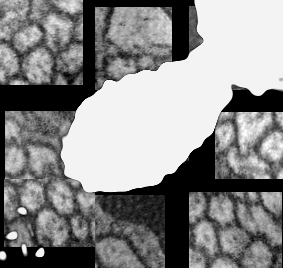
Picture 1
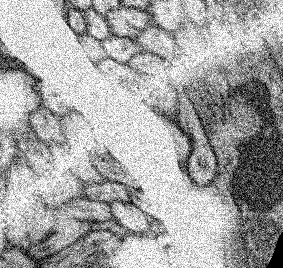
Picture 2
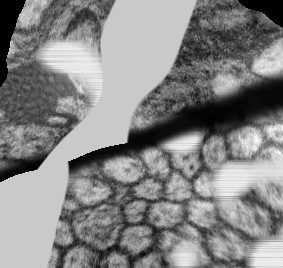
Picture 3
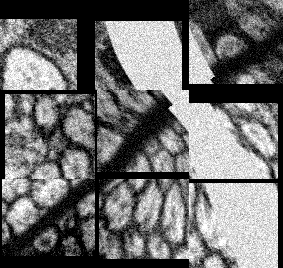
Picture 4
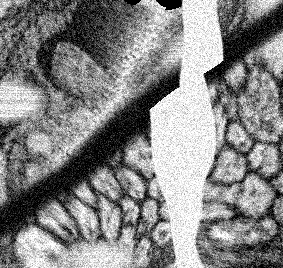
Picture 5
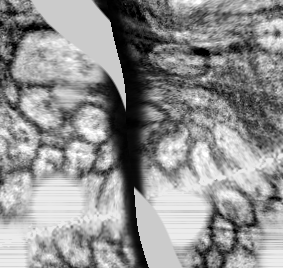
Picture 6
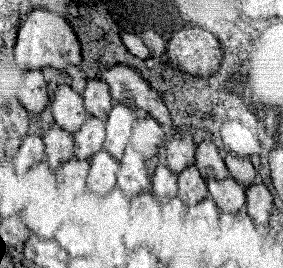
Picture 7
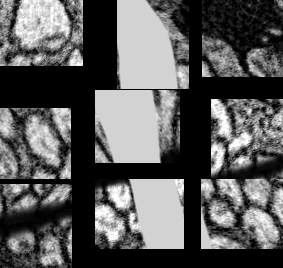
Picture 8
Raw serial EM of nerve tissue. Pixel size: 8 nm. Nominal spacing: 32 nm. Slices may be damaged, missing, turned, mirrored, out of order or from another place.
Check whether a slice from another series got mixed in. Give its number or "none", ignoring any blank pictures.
none

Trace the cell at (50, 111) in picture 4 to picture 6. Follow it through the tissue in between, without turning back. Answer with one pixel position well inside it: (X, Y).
(38, 109)

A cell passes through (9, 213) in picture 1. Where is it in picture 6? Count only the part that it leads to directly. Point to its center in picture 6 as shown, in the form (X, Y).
(107, 262)

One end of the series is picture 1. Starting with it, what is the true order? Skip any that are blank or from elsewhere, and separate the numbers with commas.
1, 8, 2, 4, 5, 3, 7, 6

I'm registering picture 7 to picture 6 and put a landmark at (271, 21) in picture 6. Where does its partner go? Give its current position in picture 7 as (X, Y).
(270, 28)

